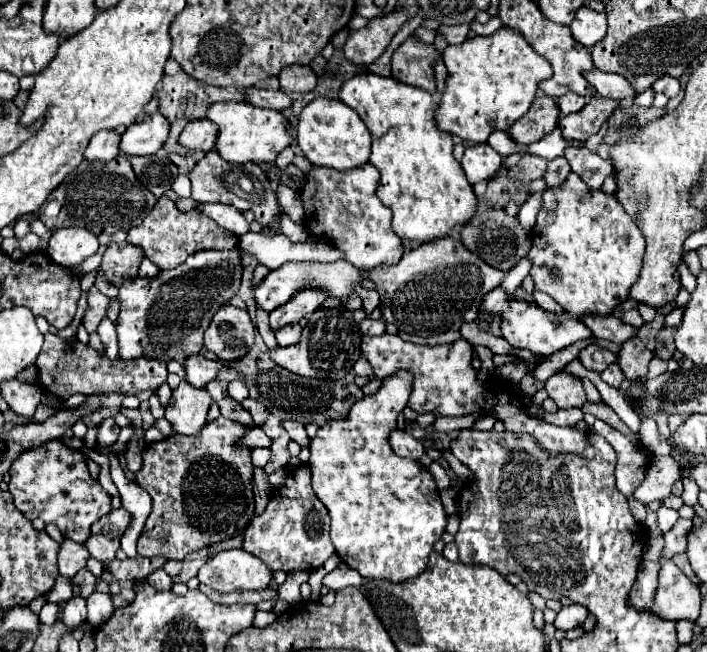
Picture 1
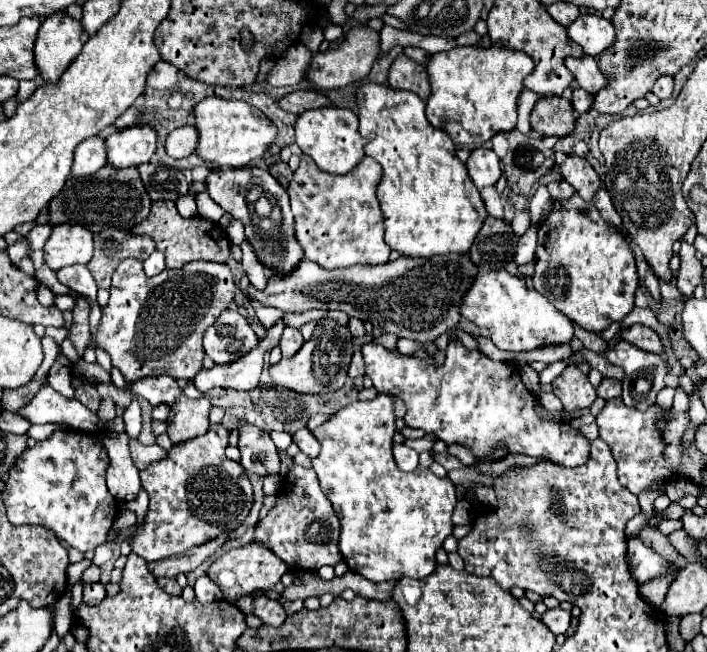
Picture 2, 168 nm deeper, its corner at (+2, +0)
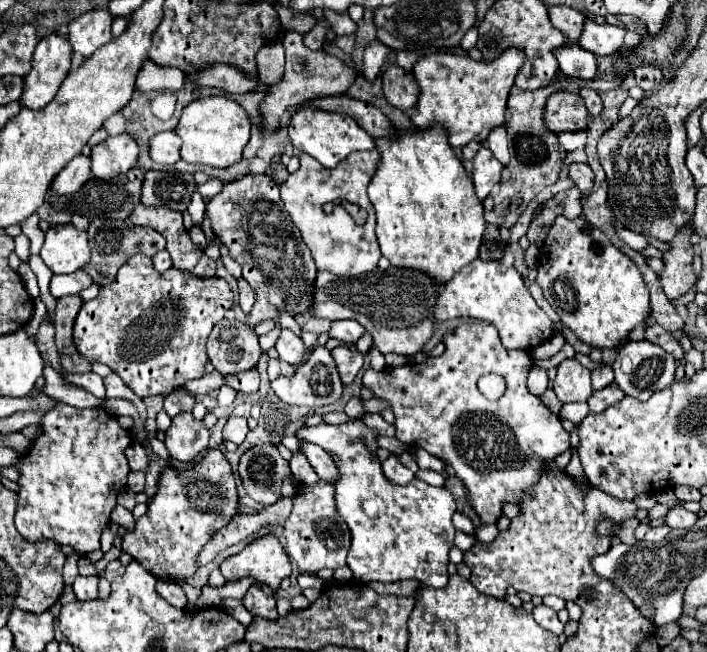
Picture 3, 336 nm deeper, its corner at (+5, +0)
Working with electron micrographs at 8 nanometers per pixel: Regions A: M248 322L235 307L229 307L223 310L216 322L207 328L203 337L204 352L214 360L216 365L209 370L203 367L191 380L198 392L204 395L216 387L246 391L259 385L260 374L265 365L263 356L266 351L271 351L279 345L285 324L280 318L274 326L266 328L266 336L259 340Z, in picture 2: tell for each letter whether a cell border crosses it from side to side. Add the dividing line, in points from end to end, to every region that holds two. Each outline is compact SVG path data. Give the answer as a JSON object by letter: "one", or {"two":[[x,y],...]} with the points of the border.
{"A":{"two":[[259,340],[254,347],[236,360],[224,364],[216,364]]}}

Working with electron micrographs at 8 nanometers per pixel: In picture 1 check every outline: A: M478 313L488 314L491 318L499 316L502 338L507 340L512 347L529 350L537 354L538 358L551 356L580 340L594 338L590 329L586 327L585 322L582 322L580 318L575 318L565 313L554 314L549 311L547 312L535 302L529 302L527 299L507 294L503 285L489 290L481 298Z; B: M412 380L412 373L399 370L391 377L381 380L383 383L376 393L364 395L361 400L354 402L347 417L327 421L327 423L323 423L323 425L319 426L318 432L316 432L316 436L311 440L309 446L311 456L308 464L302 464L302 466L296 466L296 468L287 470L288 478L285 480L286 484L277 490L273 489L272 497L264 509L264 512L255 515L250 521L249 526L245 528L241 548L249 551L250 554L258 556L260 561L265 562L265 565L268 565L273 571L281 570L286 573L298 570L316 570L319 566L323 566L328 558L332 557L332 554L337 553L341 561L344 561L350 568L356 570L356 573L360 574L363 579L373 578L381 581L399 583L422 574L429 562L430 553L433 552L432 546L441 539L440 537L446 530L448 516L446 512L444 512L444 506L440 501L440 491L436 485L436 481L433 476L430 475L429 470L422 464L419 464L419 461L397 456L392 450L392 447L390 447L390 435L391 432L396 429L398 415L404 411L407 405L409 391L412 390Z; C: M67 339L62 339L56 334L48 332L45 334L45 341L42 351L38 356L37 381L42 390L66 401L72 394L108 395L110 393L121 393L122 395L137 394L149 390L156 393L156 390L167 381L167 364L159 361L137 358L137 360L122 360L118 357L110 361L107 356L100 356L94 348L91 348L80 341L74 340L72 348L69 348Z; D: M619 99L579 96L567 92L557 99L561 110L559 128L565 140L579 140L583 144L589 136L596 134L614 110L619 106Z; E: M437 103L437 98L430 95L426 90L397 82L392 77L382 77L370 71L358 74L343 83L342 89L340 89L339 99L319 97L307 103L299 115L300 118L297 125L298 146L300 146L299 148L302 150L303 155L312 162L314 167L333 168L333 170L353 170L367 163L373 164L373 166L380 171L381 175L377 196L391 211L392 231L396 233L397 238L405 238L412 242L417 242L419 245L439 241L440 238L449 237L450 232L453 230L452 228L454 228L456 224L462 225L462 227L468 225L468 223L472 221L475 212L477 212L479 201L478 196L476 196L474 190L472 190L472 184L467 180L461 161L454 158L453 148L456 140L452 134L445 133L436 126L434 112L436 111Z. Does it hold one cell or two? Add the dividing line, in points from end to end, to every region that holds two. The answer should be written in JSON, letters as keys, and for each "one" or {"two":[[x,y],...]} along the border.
{"A":"one","B":{"two":[[307,464],[311,472],[313,492],[328,512],[330,519],[328,534],[335,552]]},"C":"one","D":{"two":[[589,97],[587,102],[578,111],[561,115]]},"E":{"two":[[338,99],[349,105],[367,127],[370,134],[369,162]]}}

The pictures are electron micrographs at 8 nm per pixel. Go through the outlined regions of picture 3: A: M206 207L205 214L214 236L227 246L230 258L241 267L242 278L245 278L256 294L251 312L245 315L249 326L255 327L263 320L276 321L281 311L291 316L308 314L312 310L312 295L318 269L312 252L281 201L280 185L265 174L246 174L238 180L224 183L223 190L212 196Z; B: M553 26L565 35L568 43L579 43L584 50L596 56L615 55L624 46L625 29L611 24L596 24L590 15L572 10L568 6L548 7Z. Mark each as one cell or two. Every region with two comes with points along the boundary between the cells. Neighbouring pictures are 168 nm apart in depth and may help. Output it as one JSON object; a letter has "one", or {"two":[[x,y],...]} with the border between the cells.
{"A":"one","B":{"two":[[589,19],[583,24],[578,42]]}}

